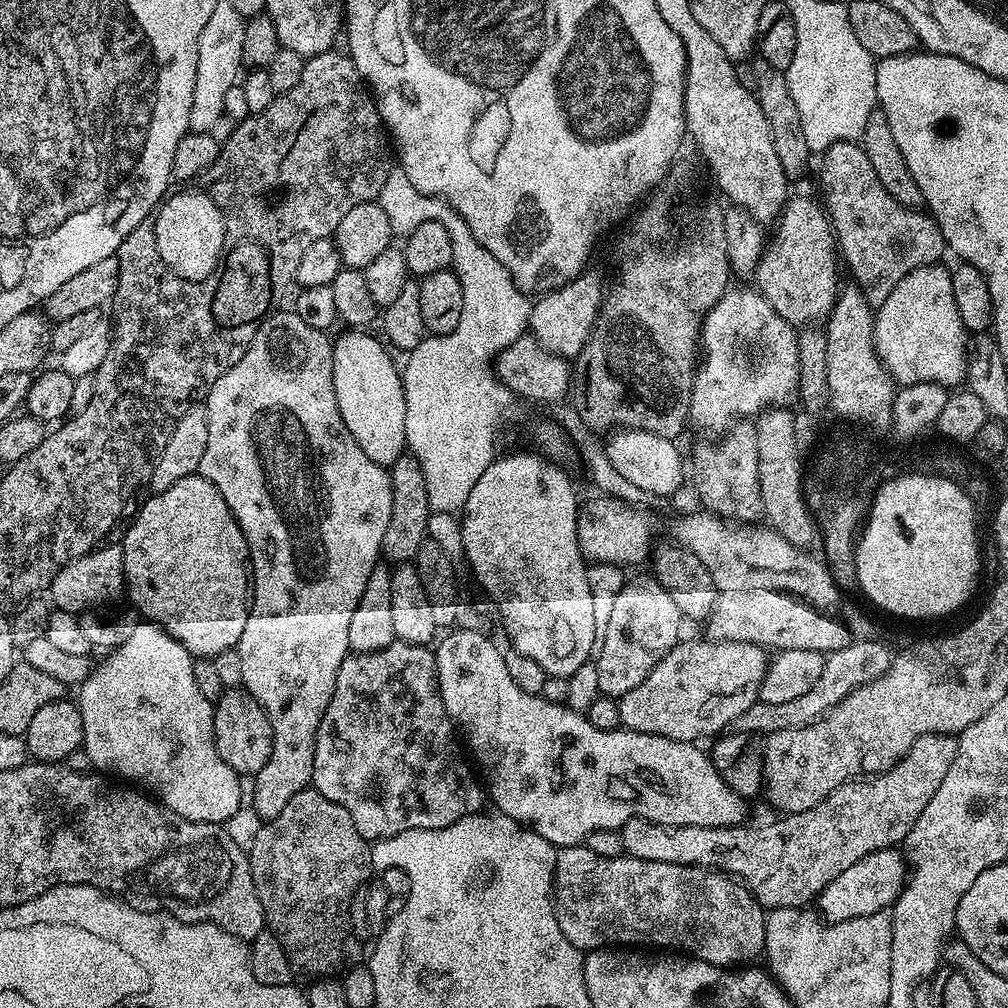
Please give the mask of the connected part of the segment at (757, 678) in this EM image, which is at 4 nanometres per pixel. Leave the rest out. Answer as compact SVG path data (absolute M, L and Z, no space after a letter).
M701 638L688 640L685 644L673 643L656 663L654 670L637 679L625 691L629 692L624 697L619 697L620 723L629 732L645 732L671 740L700 742L703 736L715 737L729 726L735 725L742 713L758 703L760 683L768 669L769 659L769 653L761 645L750 642Z

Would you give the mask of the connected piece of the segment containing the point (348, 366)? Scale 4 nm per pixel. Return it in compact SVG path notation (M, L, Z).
M348 330L345 333L332 345L332 377L342 422L346 422L366 458L391 466L406 448L406 398L401 369L388 357L389 349L379 339L367 336L367 331Z

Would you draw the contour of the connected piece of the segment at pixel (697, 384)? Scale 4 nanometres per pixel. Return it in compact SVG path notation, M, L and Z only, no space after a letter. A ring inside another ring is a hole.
M755 287L736 288L725 292L722 299L708 311L704 317L704 327L700 330L699 343L702 345L702 355L698 360L698 367L695 369L692 378L692 397L690 398L690 410L688 411L688 419L691 427L697 428L700 432L724 432L731 426L735 420L740 420L743 416L759 417L762 412L769 409L775 409L777 406L788 406L793 399L797 399L797 388L799 386L799 342L797 340L797 329L791 324L787 324L774 310L774 306L757 290Z

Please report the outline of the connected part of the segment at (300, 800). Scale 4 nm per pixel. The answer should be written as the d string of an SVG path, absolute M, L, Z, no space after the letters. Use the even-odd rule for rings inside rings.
M311 786L303 788L298 794L294 794L294 798L290 798L290 802L286 802L286 806L272 820L261 823L254 842L246 849L248 865L250 866L250 874L254 882L254 890L258 894L258 898L262 902L262 910L264 911L264 923L267 931L273 932L278 938L278 942L282 942L282 950L286 950L288 960L291 962L293 969L297 973L305 972L308 978L324 978L336 967L342 964L342 946L346 935L346 929L350 924L350 909L356 899L356 893L365 887L364 879L370 873L370 865L372 862L372 849L369 841L364 839L362 834L358 834L358 830L354 826L354 822L350 818L350 814L342 807L338 806L338 802L330 802L330 798L326 798L318 789Z

